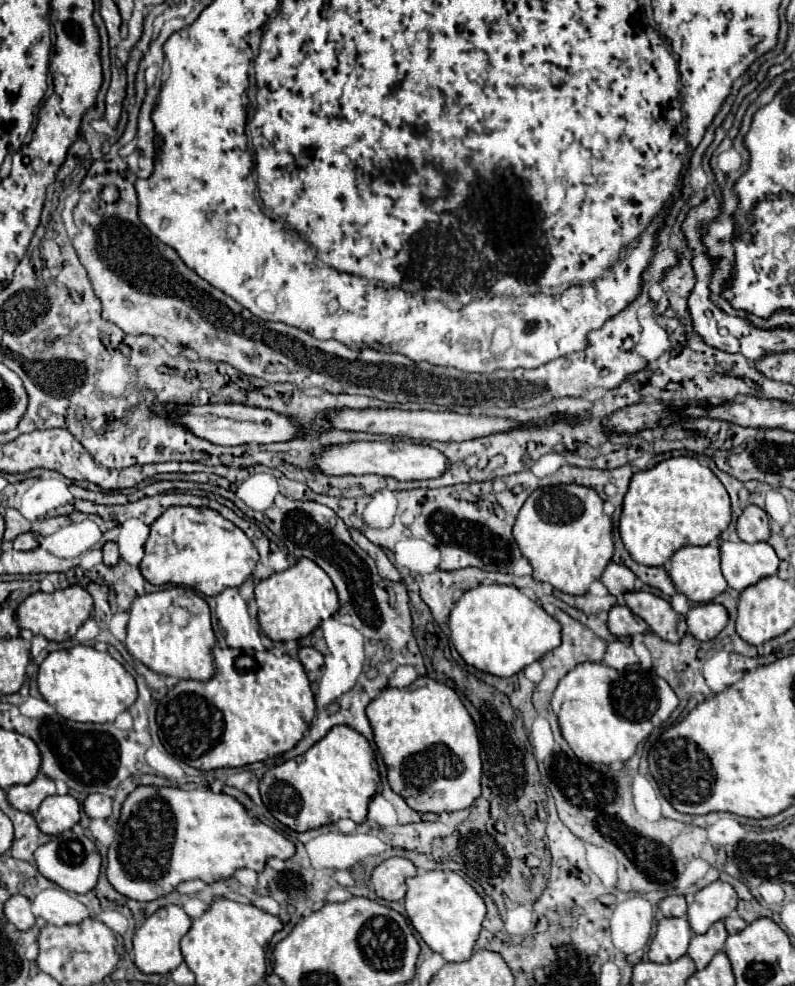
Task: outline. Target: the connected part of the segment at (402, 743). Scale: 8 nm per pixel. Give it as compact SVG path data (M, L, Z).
M419 676L411 686L399 688L383 688L381 694L369 702L367 718L371 722L375 744L383 754L387 764L387 778L399 796L417 812L435 812L441 814L469 808L475 798L481 794L481 744L477 738L477 728L465 710L461 698L455 690L445 684L435 682L429 676Z

